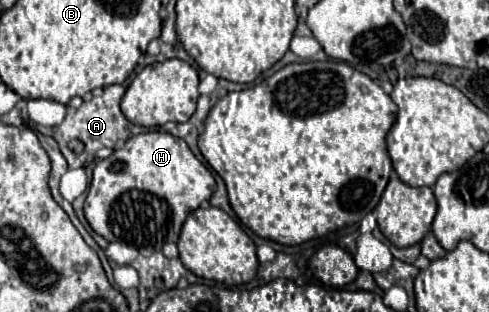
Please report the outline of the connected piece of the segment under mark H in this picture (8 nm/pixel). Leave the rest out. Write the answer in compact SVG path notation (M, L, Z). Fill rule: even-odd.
M146 131L130 137L120 149L114 149L114 153L108 159L96 163L92 185L84 203L84 213L90 227L106 241L126 243L130 247L136 247L142 255L150 257L152 253L160 251L164 243L178 241L186 217L194 209L198 209L202 201L210 199L214 189L216 181L212 173L194 157L186 141L166 131Z

